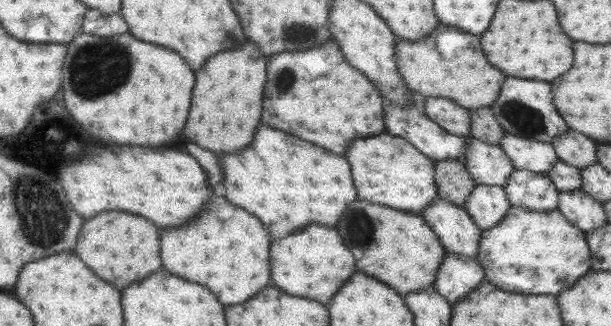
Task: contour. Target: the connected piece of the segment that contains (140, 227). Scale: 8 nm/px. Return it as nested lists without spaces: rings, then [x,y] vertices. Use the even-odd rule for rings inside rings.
[[[105,211],[103,215],[95,215],[95,219],[87,219],[87,227],[83,227],[83,235],[79,235],[73,251],[83,259],[83,263],[87,263],[87,267],[95,267],[107,283],[115,283],[115,287],[125,289],[162,269],[159,233],[160,228],[143,217],[125,211]]]

